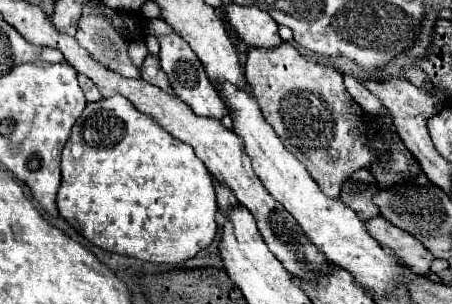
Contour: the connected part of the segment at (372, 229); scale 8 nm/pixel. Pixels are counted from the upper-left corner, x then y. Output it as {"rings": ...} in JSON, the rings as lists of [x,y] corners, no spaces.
{"rings":[[[380,215],[368,219],[366,229],[372,237],[380,241],[380,245],[392,249],[394,255],[414,273],[426,275],[430,271],[430,263],[434,261],[432,253],[426,247],[422,247],[422,243],[418,243],[418,239],[414,239],[410,233],[390,225]]]}

